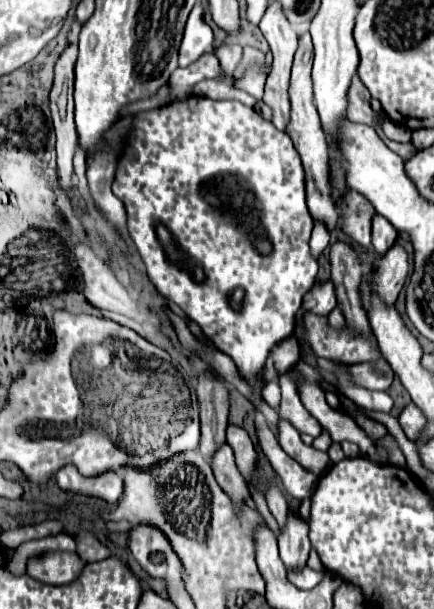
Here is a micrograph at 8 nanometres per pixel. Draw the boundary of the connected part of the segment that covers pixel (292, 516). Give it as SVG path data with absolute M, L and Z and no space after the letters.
M288 508L286 526L278 534L278 546L280 546L280 558L288 570L298 572L306 566L310 552L308 524L292 508Z

